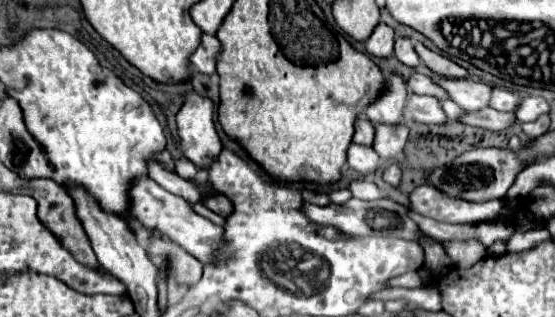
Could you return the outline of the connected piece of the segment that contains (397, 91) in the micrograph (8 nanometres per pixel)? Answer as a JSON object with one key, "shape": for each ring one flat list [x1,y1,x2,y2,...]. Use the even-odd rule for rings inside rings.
{"shape":[[399,76,387,78,383,96,365,110,365,118,373,124,403,124,403,108,407,102,407,88]]}

